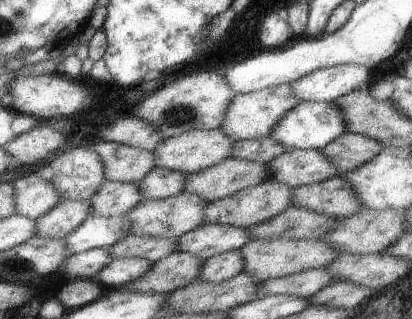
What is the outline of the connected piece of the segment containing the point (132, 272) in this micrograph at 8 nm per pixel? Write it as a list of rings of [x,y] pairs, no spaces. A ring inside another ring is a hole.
[[[139,257],[113,259],[96,274],[96,281],[108,289],[119,289],[146,275],[153,263]]]

